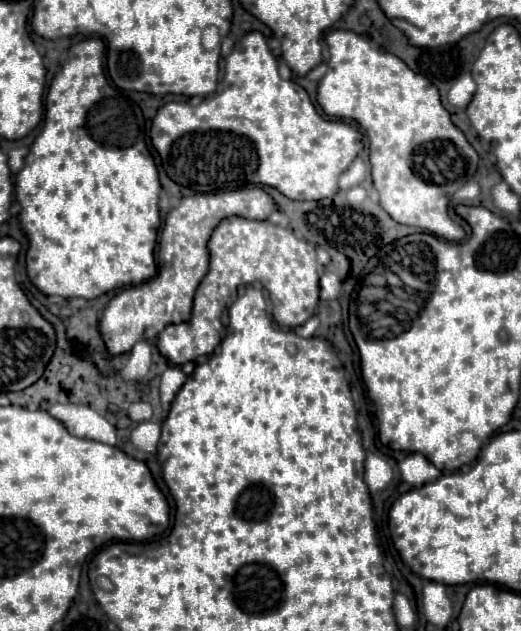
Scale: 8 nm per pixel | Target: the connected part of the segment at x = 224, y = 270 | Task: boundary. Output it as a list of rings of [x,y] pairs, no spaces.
[[[230,216],[216,226],[208,242],[208,252],[210,266],[196,290],[192,318],[182,324],[170,324],[158,334],[158,350],[170,362],[186,364],[212,354],[212,350],[220,344],[220,316],[226,300],[230,298],[230,288],[234,290],[244,282],[262,282],[274,306],[272,316],[280,326],[296,328],[314,316],[320,292],[316,252],[308,246],[308,242],[296,238],[290,228],[276,226],[268,220]]]

